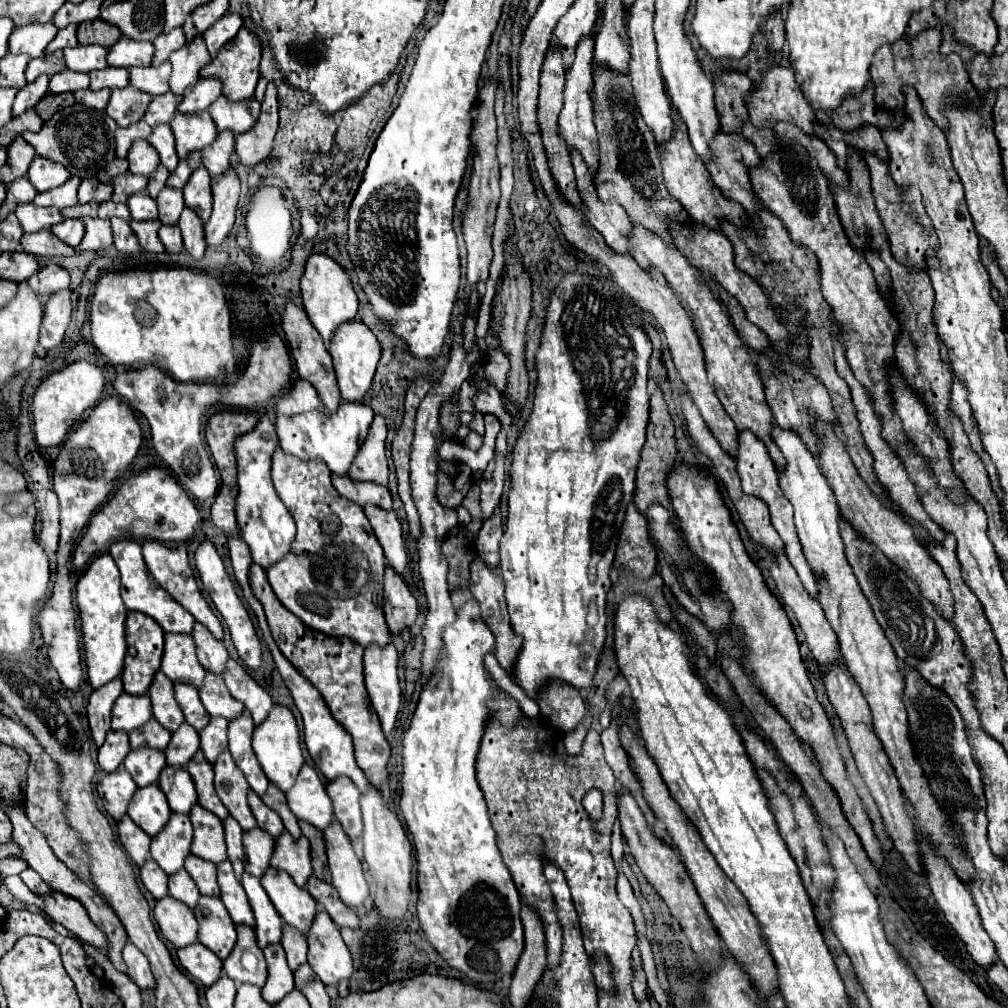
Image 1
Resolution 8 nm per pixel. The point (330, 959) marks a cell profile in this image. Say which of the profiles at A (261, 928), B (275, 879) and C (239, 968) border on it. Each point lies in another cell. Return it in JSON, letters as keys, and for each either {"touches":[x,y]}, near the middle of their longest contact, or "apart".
{"A":"apart","B":{"touches":[312,922]},"C":"apart"}

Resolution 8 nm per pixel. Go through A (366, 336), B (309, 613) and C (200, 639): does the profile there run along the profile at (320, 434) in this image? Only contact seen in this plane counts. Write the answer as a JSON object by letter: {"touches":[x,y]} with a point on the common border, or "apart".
{"A":{"touches":[351,402]},"B":{"touches":[308,460]},"C":"apart"}

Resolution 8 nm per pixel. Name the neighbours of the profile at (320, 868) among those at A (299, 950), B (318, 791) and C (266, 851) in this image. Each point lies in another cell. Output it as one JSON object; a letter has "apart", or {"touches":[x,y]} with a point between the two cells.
{"A":"apart","B":{"touches":[310,824]},"C":"apart"}

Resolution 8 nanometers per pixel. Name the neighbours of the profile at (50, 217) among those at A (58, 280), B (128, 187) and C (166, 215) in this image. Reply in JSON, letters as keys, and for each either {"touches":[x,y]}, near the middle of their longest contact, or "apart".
{"A":"apart","B":"apart","C":"apart"}

